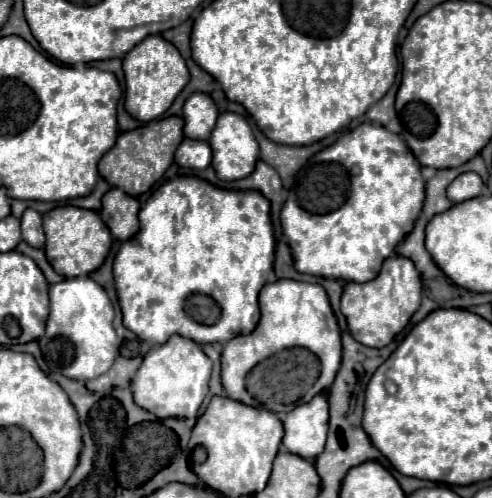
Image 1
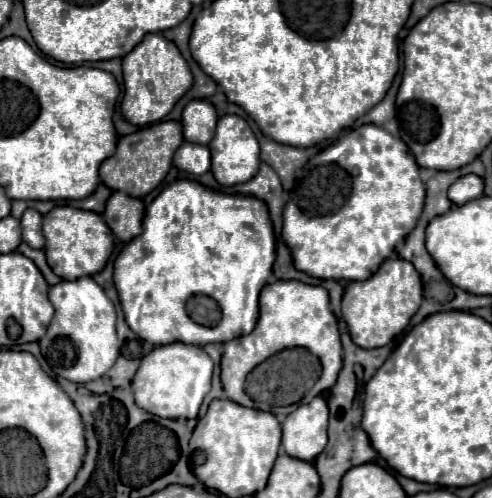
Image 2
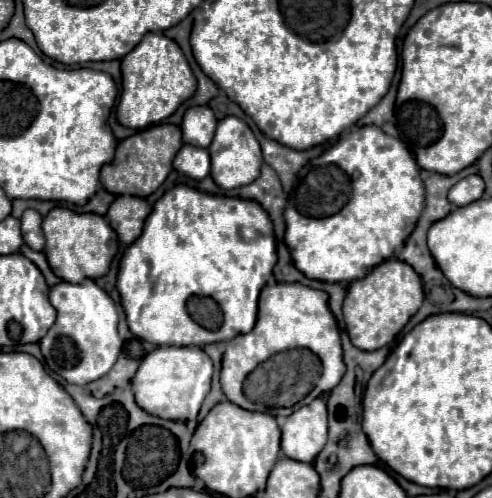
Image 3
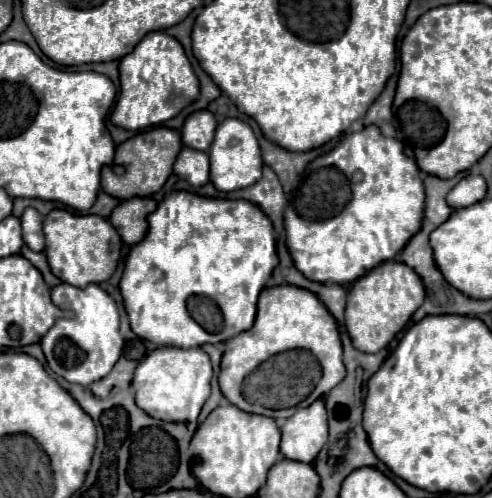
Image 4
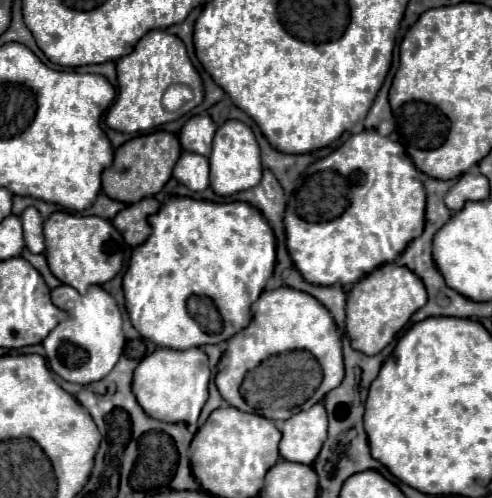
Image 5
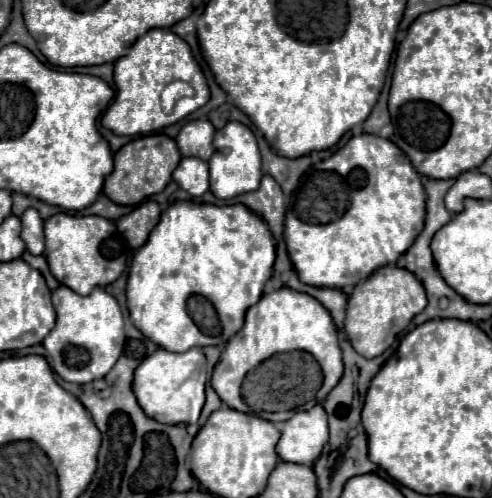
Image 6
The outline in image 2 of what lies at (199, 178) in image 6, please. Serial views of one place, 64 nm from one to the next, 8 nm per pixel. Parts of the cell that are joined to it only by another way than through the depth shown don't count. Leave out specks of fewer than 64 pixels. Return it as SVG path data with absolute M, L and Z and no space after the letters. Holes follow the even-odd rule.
M184 142L174 156L174 166L178 170L202 176L210 170L210 150L202 144L192 144Z

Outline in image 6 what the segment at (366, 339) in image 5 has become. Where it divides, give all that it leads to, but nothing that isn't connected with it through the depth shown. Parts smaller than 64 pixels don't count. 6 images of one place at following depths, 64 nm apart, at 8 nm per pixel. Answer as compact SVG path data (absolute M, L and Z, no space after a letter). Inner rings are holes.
M382 266L368 280L354 286L348 298L344 330L358 354L362 354L364 358L376 358L394 344L396 336L424 308L426 308L426 292L424 286L416 280L416 276L398 266Z

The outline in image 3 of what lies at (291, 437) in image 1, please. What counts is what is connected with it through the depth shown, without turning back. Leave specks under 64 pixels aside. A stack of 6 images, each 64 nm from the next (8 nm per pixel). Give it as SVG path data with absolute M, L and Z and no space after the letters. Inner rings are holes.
M316 398L312 404L298 408L282 426L284 456L300 462L314 462L328 438L326 402Z

